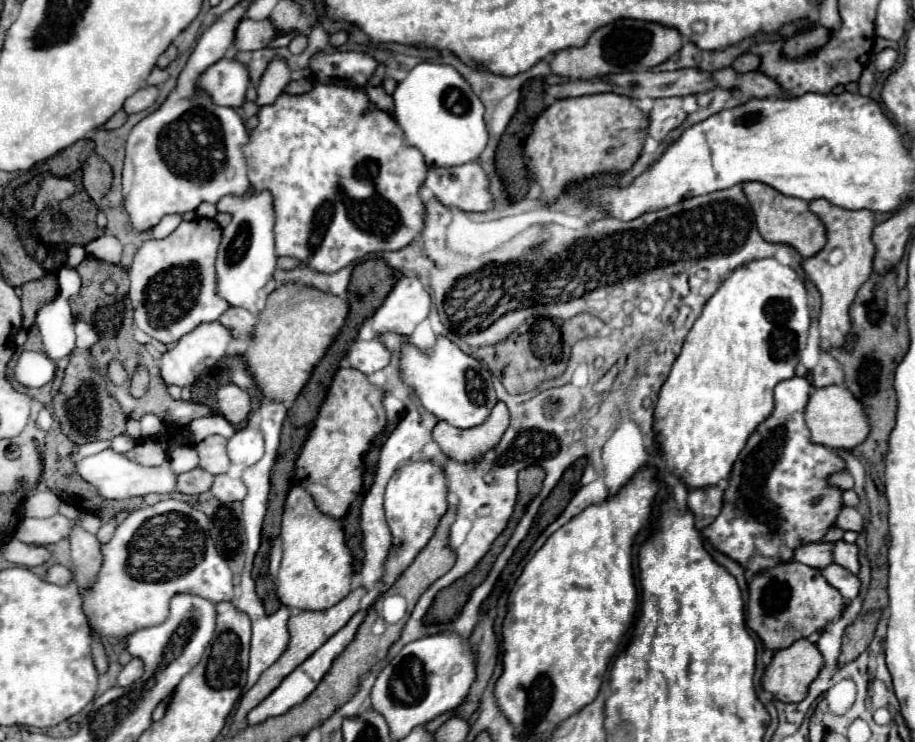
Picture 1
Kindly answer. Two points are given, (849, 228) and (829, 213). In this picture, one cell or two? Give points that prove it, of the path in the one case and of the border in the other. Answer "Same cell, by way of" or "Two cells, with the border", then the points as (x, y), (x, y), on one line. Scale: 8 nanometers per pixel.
Same cell, by way of (832, 226)

